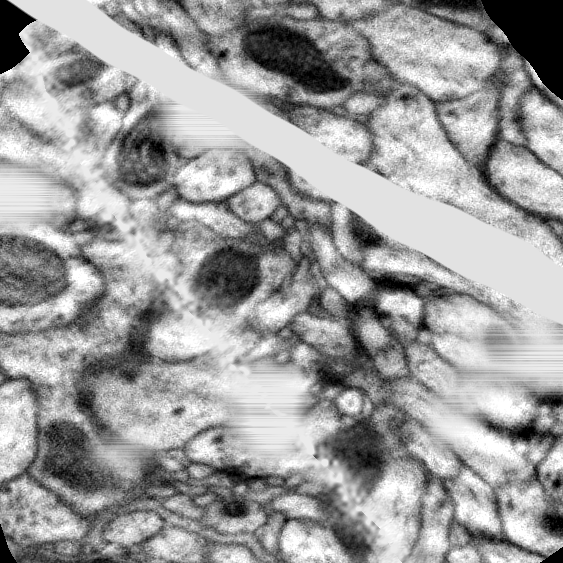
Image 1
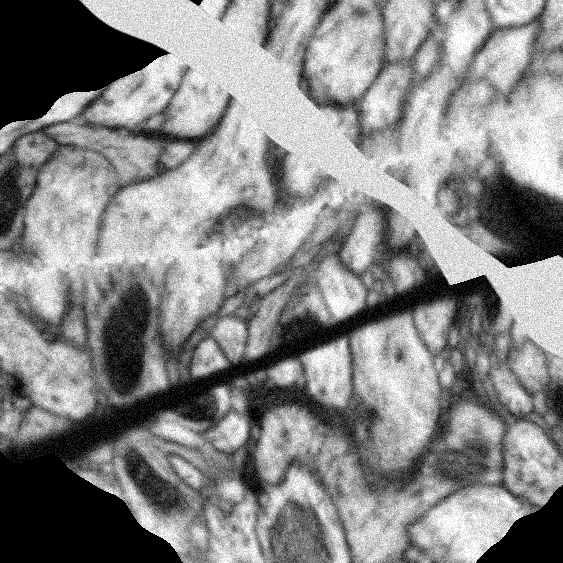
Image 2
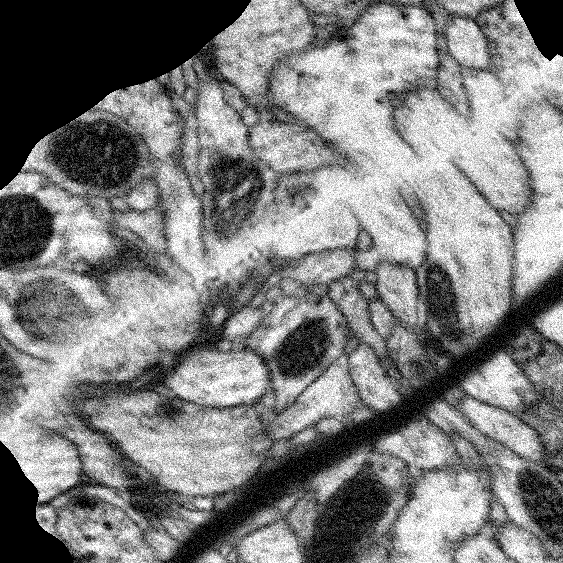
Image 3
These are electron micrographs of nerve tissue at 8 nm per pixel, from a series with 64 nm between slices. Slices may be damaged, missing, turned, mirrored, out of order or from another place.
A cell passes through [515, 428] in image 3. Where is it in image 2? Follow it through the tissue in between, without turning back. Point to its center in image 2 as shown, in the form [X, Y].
[406, 13]

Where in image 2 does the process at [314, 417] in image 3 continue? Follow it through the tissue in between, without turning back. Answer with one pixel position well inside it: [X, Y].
[346, 296]

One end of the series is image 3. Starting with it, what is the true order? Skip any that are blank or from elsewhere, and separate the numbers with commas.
3, 2, 1

